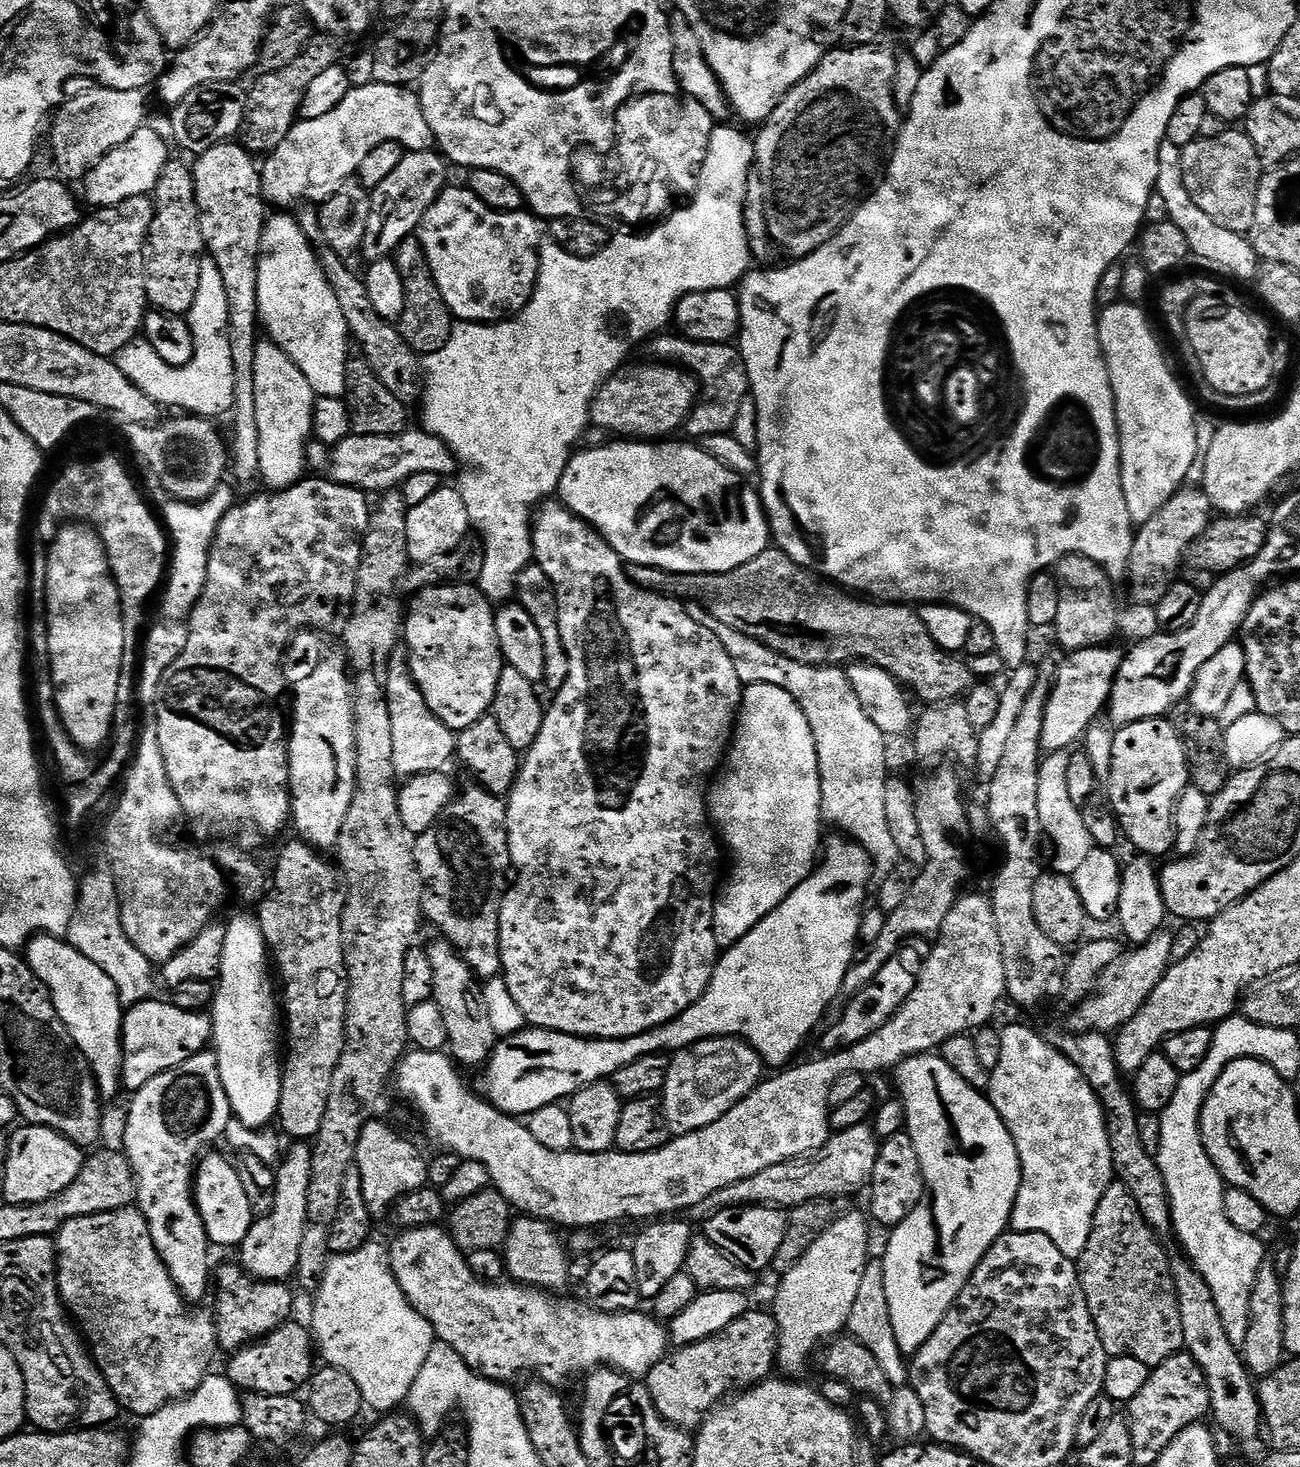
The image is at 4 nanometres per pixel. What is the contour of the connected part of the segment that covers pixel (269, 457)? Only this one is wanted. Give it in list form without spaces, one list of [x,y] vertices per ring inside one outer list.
[[[271,338],[259,341],[254,350],[254,393],[255,413],[258,420],[258,458],[260,459],[259,479],[265,480],[267,487],[272,490],[289,488],[300,480],[305,479],[307,462],[307,446],[313,439],[314,406],[317,394],[306,382],[306,374],[294,366],[290,354],[282,350]]]

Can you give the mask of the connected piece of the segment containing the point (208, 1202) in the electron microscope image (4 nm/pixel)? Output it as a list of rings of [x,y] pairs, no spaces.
[[[216,1150],[209,1151],[196,1165],[194,1195],[196,1208],[206,1226],[209,1245],[221,1244],[224,1248],[232,1249],[239,1246],[246,1238],[254,1217],[235,1163],[219,1156]]]

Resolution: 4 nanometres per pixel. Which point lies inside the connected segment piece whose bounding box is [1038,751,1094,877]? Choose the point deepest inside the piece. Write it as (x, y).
(1061, 820)

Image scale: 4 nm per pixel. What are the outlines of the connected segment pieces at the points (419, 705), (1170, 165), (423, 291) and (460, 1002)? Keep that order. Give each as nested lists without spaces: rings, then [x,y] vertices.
[[[398,650],[390,658],[386,678],[386,694],[390,706],[390,727],[394,738],[394,770],[397,777],[407,778],[447,769],[448,759],[456,756],[457,733],[447,728],[426,706],[418,682],[414,682],[408,665],[408,653]]]
[[[1166,139],[1158,150],[1158,178],[1155,192],[1162,194],[1162,198],[1166,201],[1168,219],[1174,226],[1178,226],[1178,230],[1182,230],[1182,234],[1186,234],[1188,251],[1193,257],[1197,256],[1198,259],[1205,260],[1206,263],[1213,264],[1216,268],[1221,268],[1226,275],[1233,276],[1236,280],[1255,281],[1262,267],[1262,261],[1257,256],[1252,241],[1248,239],[1247,235],[1234,230],[1226,230],[1226,226],[1218,226],[1218,222],[1214,222],[1214,218],[1210,218],[1210,214],[1198,210],[1198,206],[1190,198],[1190,190],[1186,190],[1186,182],[1182,178],[1180,149],[1178,146],[1174,146],[1174,142]]]
[[[413,234],[405,238],[396,247],[394,259],[398,274],[402,274],[402,287],[406,290],[406,306],[398,321],[402,338],[406,338],[408,345],[418,354],[442,350],[452,333],[454,317],[442,298],[442,290],[438,290],[438,282],[434,282],[434,274],[430,270],[430,262],[419,235]]]
[[[440,938],[433,944],[429,943],[427,949],[430,966],[434,966],[432,999],[438,1002],[438,1007],[441,1008],[446,1018],[448,1048],[461,1065],[483,1066],[491,1060],[498,1037],[493,1024],[490,1023],[490,1010],[486,1006],[481,981],[473,974],[468,963],[460,957],[459,952],[448,943],[447,939]]]

